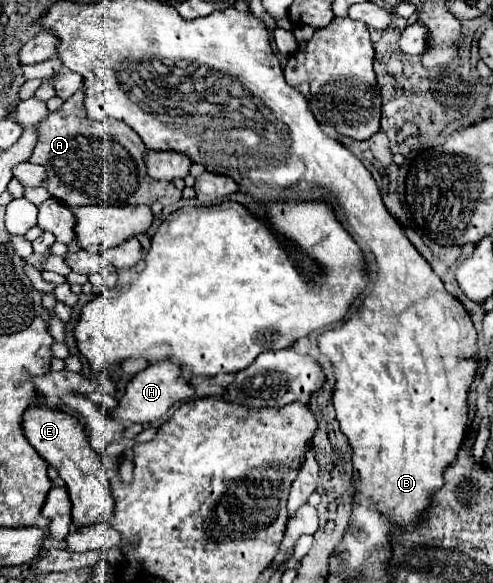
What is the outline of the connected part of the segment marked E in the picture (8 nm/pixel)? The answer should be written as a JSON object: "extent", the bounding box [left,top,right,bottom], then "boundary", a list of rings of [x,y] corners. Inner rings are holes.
{"extent":[22,398,114,526],"boundary":[[[42,398],[42,402],[34,402],[26,408],[26,414],[22,414],[22,428],[26,440],[34,446],[34,450],[50,466],[54,466],[60,478],[66,482],[66,490],[72,500],[72,520],[78,522],[78,526],[88,526],[94,522],[108,524],[114,512],[114,496],[106,478],[106,468],[100,456],[90,446],[90,440],[86,438],[78,418],[62,410],[50,408]]]}

